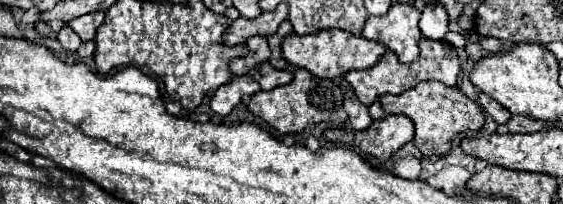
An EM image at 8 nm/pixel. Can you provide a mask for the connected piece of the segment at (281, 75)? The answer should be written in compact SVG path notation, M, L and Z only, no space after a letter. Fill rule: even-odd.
M263 63L263 65L259 65L259 69L251 71L251 77L261 85L263 91L271 91L275 87L291 83L293 71L291 69L275 69L275 67L271 67L271 63Z

